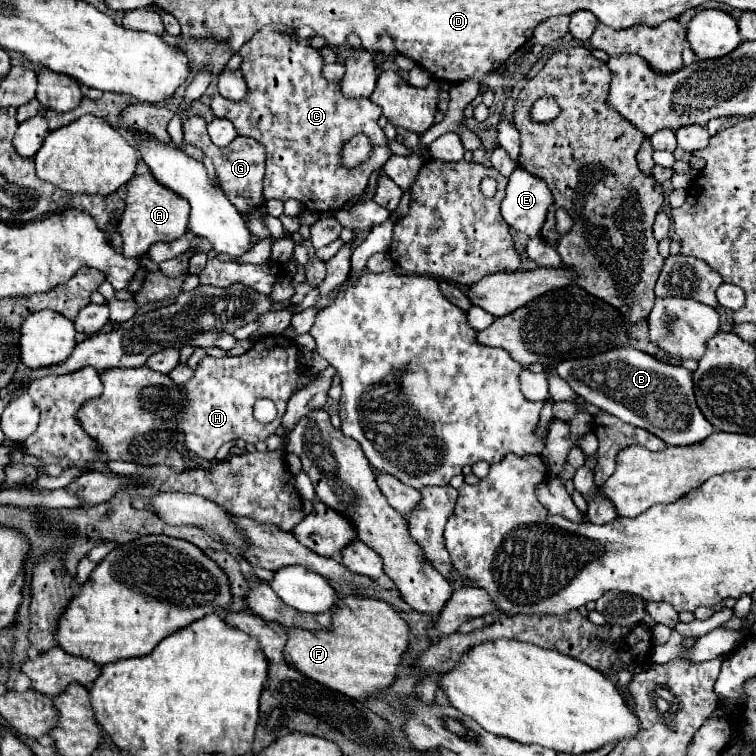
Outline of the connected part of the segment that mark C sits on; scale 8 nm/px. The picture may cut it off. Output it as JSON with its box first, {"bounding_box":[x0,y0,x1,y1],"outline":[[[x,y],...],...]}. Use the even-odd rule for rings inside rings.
{"bounding_box":[210,24,392,212],"outline":[[[280,24],[264,26],[262,30],[256,32],[256,36],[252,36],[238,50],[238,54],[242,56],[240,72],[244,74],[244,78],[248,82],[246,98],[242,102],[232,102],[232,100],[224,100],[222,96],[212,96],[210,108],[214,110],[214,116],[224,116],[224,118],[232,120],[238,134],[250,136],[266,146],[266,176],[264,176],[264,198],[266,200],[296,198],[310,212],[334,212],[334,210],[340,210],[350,198],[364,194],[372,172],[382,168],[384,162],[392,156],[392,152],[386,144],[388,140],[384,136],[384,130],[378,126],[382,108],[378,104],[370,102],[368,98],[364,98],[364,100],[344,98],[338,82],[328,82],[322,78],[324,64],[320,60],[318,50],[308,48],[308,40],[290,40],[290,38],[282,36],[280,34],[282,30],[288,32],[290,28],[280,26]],[[358,132],[364,132],[370,138],[374,152],[358,168],[346,170],[340,164],[340,148],[346,138],[352,138]]]}

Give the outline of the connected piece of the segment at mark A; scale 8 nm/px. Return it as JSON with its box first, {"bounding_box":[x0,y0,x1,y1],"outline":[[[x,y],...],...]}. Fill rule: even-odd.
{"bounding_box":[118,170,188,258],"outline":[[[144,170],[126,184],[126,208],[118,224],[118,232],[124,240],[122,254],[126,258],[140,258],[150,250],[150,246],[158,242],[172,242],[180,238],[186,228],[188,200],[180,200],[180,196],[176,196],[176,192],[172,192],[170,188],[160,188],[160,184],[152,180],[152,172]]]}

